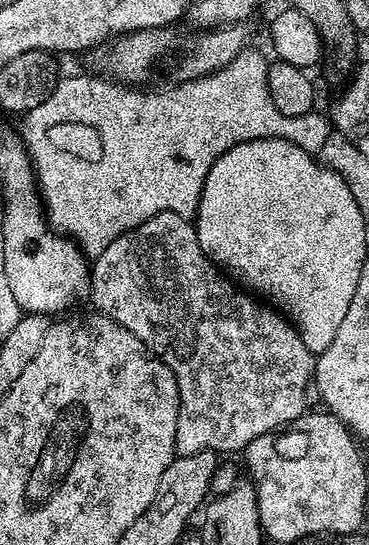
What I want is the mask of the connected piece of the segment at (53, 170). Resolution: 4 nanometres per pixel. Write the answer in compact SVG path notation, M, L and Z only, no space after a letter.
M245 48L238 56L229 64L225 64L220 70L214 70L211 74L206 74L204 78L196 78L193 82L181 82L172 85L170 88L163 88L160 94L147 94L151 92L144 92L139 88L128 88L126 85L120 84L114 80L108 81L108 86L99 78L67 78L67 76L60 77L56 82L53 92L41 104L37 104L37 108L33 108L27 114L22 115L21 122L23 122L23 134L21 134L21 141L26 146L28 156L31 157L31 162L34 166L35 177L38 181L38 191L42 197L47 221L56 233L62 234L64 237L71 239L83 251L88 259L93 260L97 256L101 256L101 252L105 252L105 248L109 248L109 244L113 244L113 240L117 240L117 236L121 236L125 232L129 232L133 228L137 228L141 224L145 224L145 220L149 220L153 216L157 216L161 212L173 212L177 216L191 220L194 219L195 213L199 211L199 197L205 188L205 176L209 176L209 168L215 163L220 156L225 152L229 152L229 148L233 148L242 142L248 142L255 138L255 48Z

